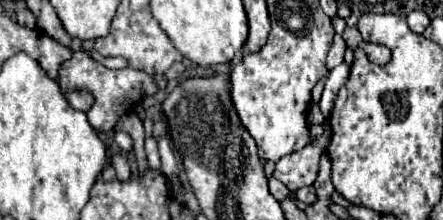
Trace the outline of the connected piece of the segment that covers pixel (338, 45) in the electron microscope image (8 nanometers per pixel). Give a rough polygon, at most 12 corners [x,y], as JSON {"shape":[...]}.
{"shape":[[336,34],[328,52],[326,67],[333,69],[344,61],[347,45]]}

